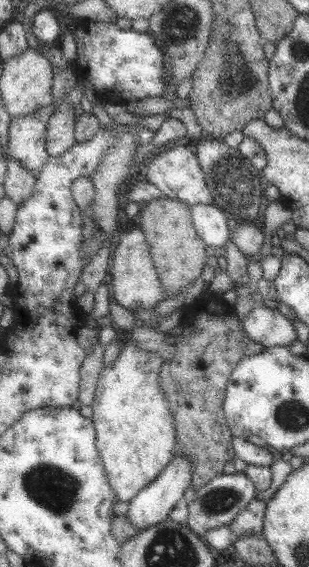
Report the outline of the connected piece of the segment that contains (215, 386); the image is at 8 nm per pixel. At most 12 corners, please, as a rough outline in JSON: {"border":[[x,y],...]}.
{"border":[[219,292],[184,308],[161,385],[197,491],[237,457],[232,373],[265,351]]}

